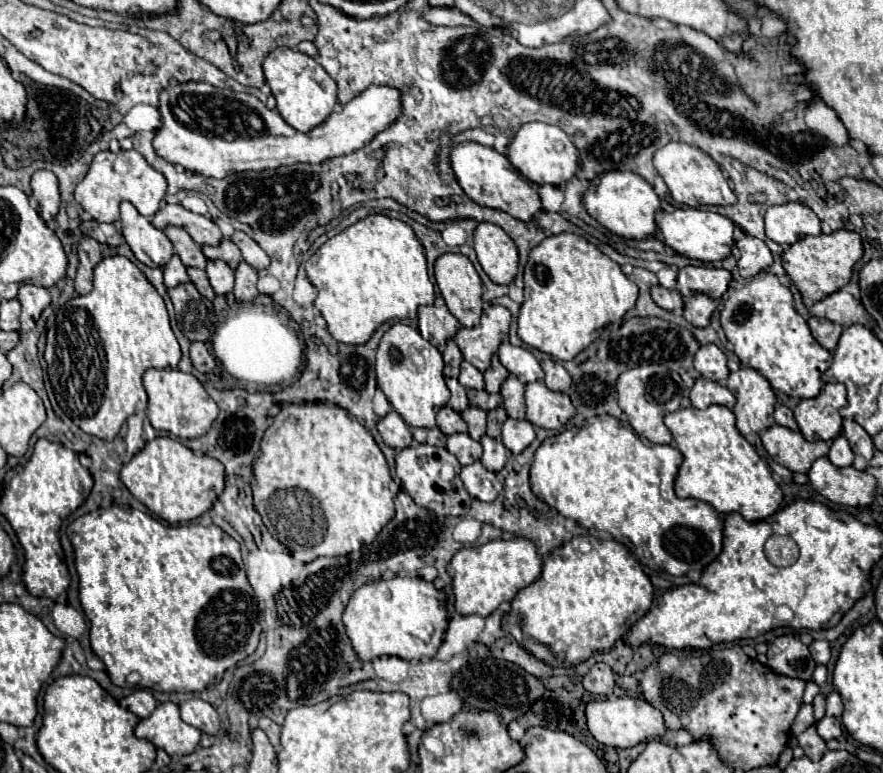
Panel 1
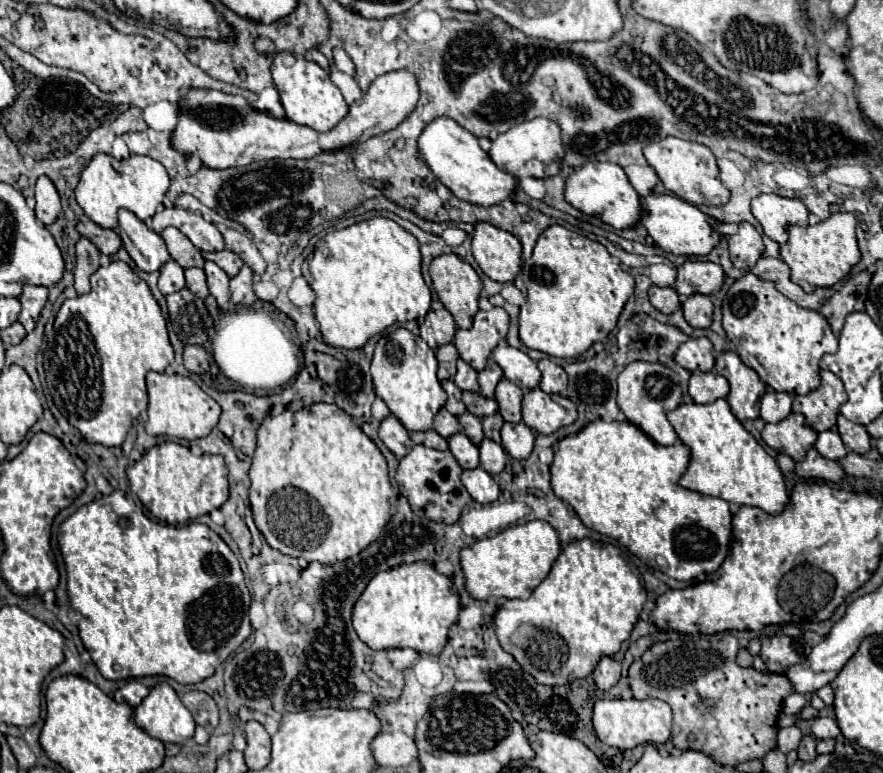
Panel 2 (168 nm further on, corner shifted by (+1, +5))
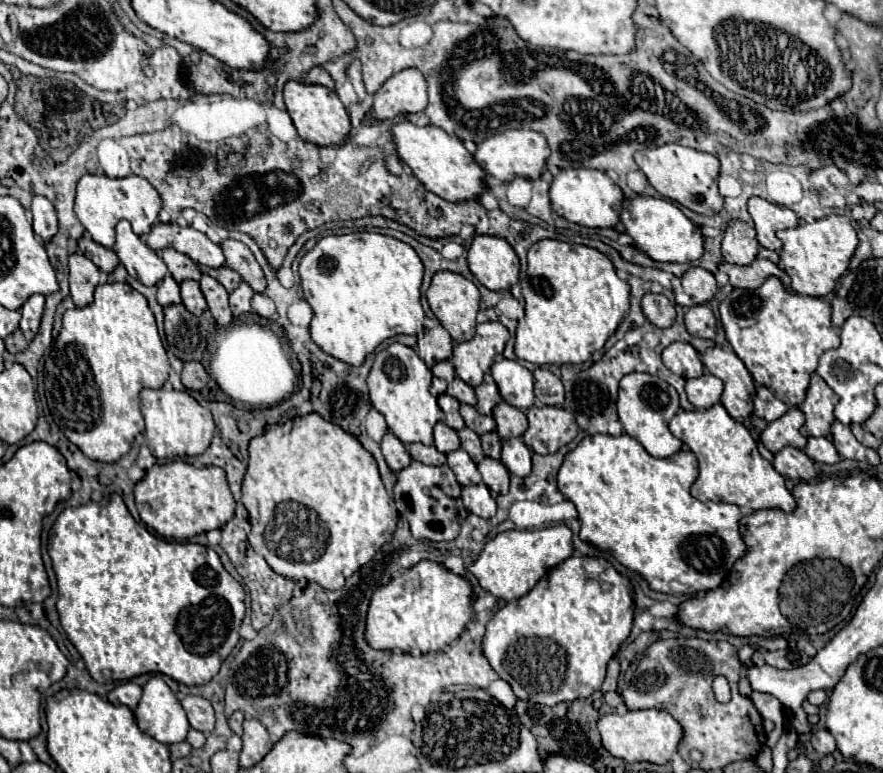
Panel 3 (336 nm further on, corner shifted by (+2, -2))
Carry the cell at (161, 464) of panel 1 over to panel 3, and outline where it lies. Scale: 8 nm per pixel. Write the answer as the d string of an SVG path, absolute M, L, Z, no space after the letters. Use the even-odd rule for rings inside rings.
M185 461L153 465L135 485L135 503L141 521L165 539L189 539L211 529L221 529L235 511L235 499L229 491L221 467L193 467Z

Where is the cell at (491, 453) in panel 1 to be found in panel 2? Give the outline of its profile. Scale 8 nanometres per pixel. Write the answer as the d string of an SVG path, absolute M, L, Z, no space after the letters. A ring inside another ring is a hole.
M486 438L478 448L480 448L480 466L488 474L500 474L502 468L506 466L506 450L494 440L486 440Z

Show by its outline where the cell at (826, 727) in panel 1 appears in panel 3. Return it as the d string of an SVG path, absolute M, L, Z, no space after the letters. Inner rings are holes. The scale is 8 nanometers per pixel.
M817 729L811 735L811 743L819 755L831 755L835 751L835 739L827 729Z

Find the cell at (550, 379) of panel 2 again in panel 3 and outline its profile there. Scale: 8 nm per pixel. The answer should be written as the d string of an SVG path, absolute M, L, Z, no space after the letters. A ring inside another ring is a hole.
M537 369L533 371L533 379L535 379L535 397L543 405L551 407L563 405L563 383L559 377L555 377L547 369Z

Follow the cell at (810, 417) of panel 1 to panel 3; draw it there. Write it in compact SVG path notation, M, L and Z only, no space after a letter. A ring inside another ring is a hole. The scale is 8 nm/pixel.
M811 375L811 385L807 391L807 399L801 405L801 411L807 417L805 431L811 437L829 437L831 435L831 423L835 421L833 417L833 407L837 405L839 397L835 391L817 375Z

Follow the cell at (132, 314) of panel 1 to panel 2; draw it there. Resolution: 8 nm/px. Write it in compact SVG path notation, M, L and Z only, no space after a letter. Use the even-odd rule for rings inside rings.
M114 260L110 266L100 266L92 276L90 276L90 284L92 284L92 290L88 294L82 294L82 296L76 296L76 298L70 298L70 300L64 300L64 304L60 306L60 312L56 314L56 320L54 320L54 332L52 336L48 336L48 342L46 342L46 350L44 350L44 370L46 370L46 382L48 382L48 390L52 394L52 400L56 404L56 408L62 412L62 416L82 432L82 436L88 440L88 442L94 442L94 444L102 444L102 446L120 446L126 438L126 432L130 430L132 422L138 418L138 414L142 410L146 410L148 406L148 394L146 394L146 384L144 384L144 376L148 370L156 370L156 372L162 372L168 364L174 362L174 350L172 350L172 344L168 340L168 328L166 328L166 320L162 316L162 310L154 298L154 294L150 292L148 284L138 278L138 274L122 260Z

